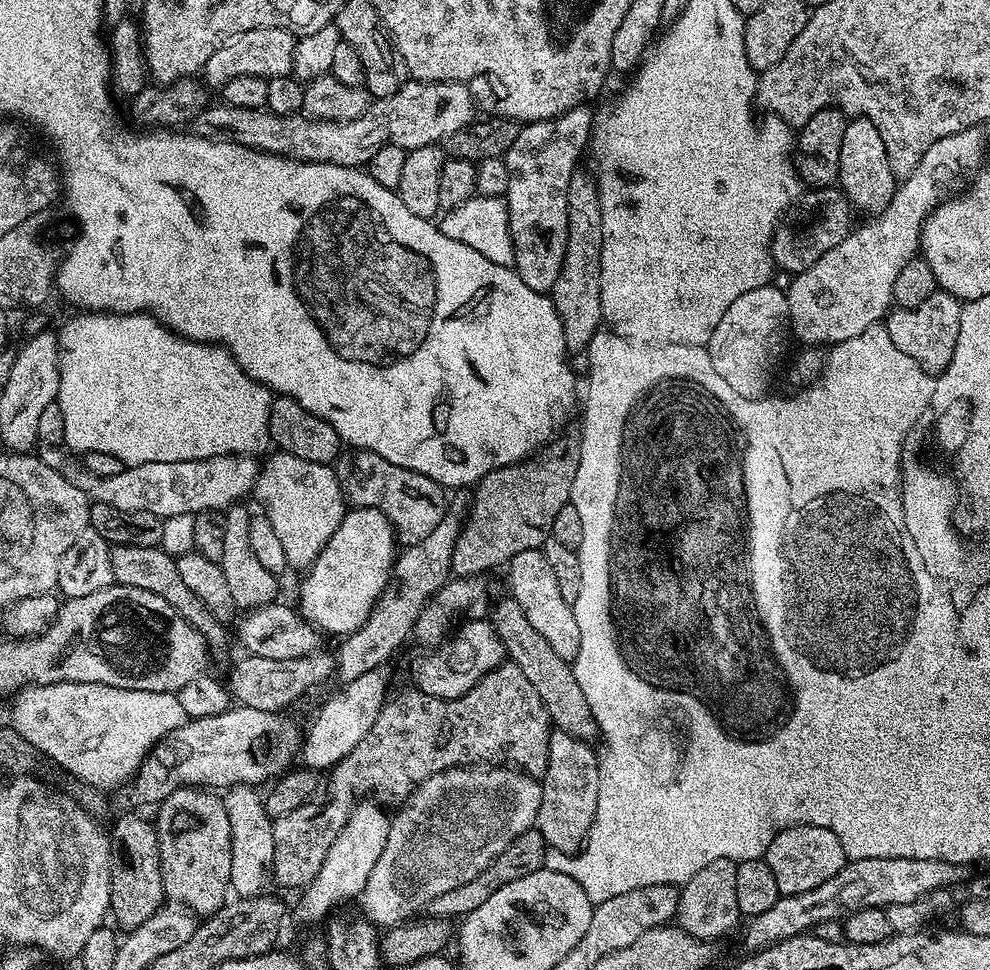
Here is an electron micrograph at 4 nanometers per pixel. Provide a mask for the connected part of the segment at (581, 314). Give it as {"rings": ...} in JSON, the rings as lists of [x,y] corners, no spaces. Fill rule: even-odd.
{"rings":[[[577,170],[570,178],[570,190],[566,194],[566,218],[568,219],[568,237],[566,238],[566,254],[562,262],[562,270],[558,280],[554,282],[552,305],[560,315],[564,331],[564,345],[569,353],[583,353],[588,347],[590,338],[602,328],[602,298],[600,297],[600,255],[602,254],[602,202],[598,194],[596,177],[591,171]]]}

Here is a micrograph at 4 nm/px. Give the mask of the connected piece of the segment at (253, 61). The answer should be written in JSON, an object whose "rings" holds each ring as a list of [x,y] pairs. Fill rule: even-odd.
{"rings":[[[259,28],[245,30],[242,34],[234,34],[230,42],[226,42],[210,58],[202,69],[202,80],[209,89],[223,89],[230,82],[230,78],[239,76],[257,76],[262,80],[270,81],[279,76],[293,75],[295,66],[295,48],[297,37],[281,28]]]}

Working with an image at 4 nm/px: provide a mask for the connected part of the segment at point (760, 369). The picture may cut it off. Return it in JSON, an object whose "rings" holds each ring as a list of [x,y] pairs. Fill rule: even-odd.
{"rings":[[[773,284],[755,287],[726,308],[706,345],[710,364],[722,380],[747,400],[763,399],[768,384],[790,340],[787,293]]]}

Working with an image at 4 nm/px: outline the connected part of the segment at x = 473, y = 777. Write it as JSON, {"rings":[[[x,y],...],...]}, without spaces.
{"rings":[[[457,766],[447,768],[444,772],[439,772],[430,778],[426,778],[420,784],[416,785],[416,787],[412,789],[411,796],[403,801],[401,808],[404,809],[402,809],[397,816],[393,815],[391,817],[390,834],[386,838],[386,850],[382,850],[382,855],[378,858],[378,863],[374,865],[374,870],[370,870],[370,878],[366,882],[366,886],[359,894],[359,911],[380,930],[387,930],[396,925],[411,921],[413,917],[417,915],[415,912],[423,913],[425,909],[427,909],[428,904],[434,902],[440,894],[444,894],[448,890],[453,890],[454,887],[462,883],[470,882],[480,871],[486,870],[520,834],[531,829],[536,823],[538,806],[541,802],[542,790],[540,789],[540,780],[537,779],[535,775],[523,770],[517,770],[512,766],[488,766],[483,770],[476,766]]]}

